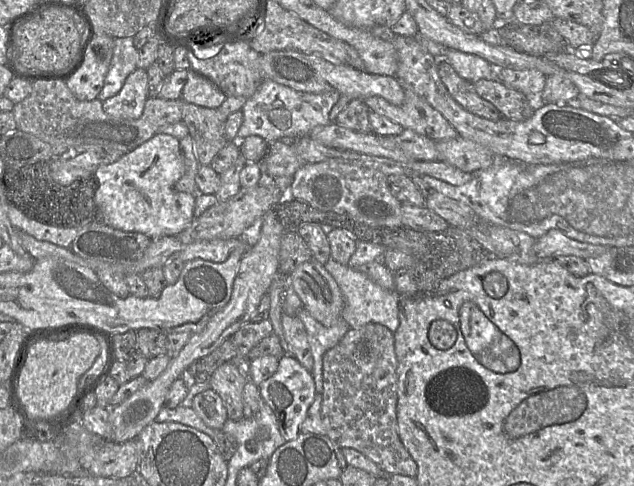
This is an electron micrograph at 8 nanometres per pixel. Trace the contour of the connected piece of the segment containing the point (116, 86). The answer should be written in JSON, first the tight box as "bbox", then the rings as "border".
{"bbox":[97,37,139,102],"border":[[[133,37],[115,38],[110,67],[97,99],[103,102],[115,96],[129,74],[137,69],[138,58],[139,52],[134,46]]]}

